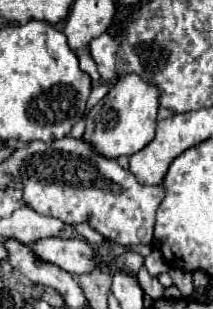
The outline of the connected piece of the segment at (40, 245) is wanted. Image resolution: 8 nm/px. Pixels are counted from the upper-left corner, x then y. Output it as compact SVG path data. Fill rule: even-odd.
M42 238L42 242L34 242L30 250L34 250L38 258L46 258L46 262L54 262L54 266L70 274L86 274L98 264L90 244L80 238Z

